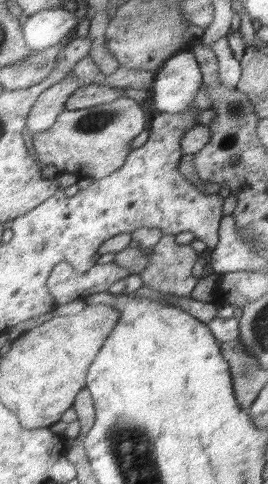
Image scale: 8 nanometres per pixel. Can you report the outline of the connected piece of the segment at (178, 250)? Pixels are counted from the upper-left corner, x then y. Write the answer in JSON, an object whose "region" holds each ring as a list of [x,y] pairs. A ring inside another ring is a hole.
{"region":[[[164,234],[164,238],[160,240],[160,244],[150,252],[150,264],[144,268],[144,272],[140,272],[140,280],[144,286],[150,286],[158,292],[164,294],[172,294],[172,296],[192,296],[200,278],[196,278],[192,274],[192,268],[196,264],[196,260],[200,258],[200,254],[188,244],[178,244],[174,240],[174,236]]]}

